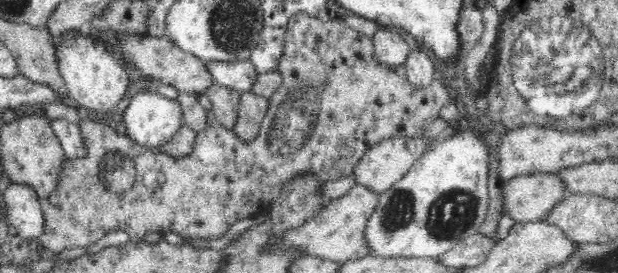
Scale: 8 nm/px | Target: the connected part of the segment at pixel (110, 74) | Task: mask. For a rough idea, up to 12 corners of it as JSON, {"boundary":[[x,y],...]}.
{"boundary":[[89,36],[55,46],[88,117],[128,94],[127,64]]}

